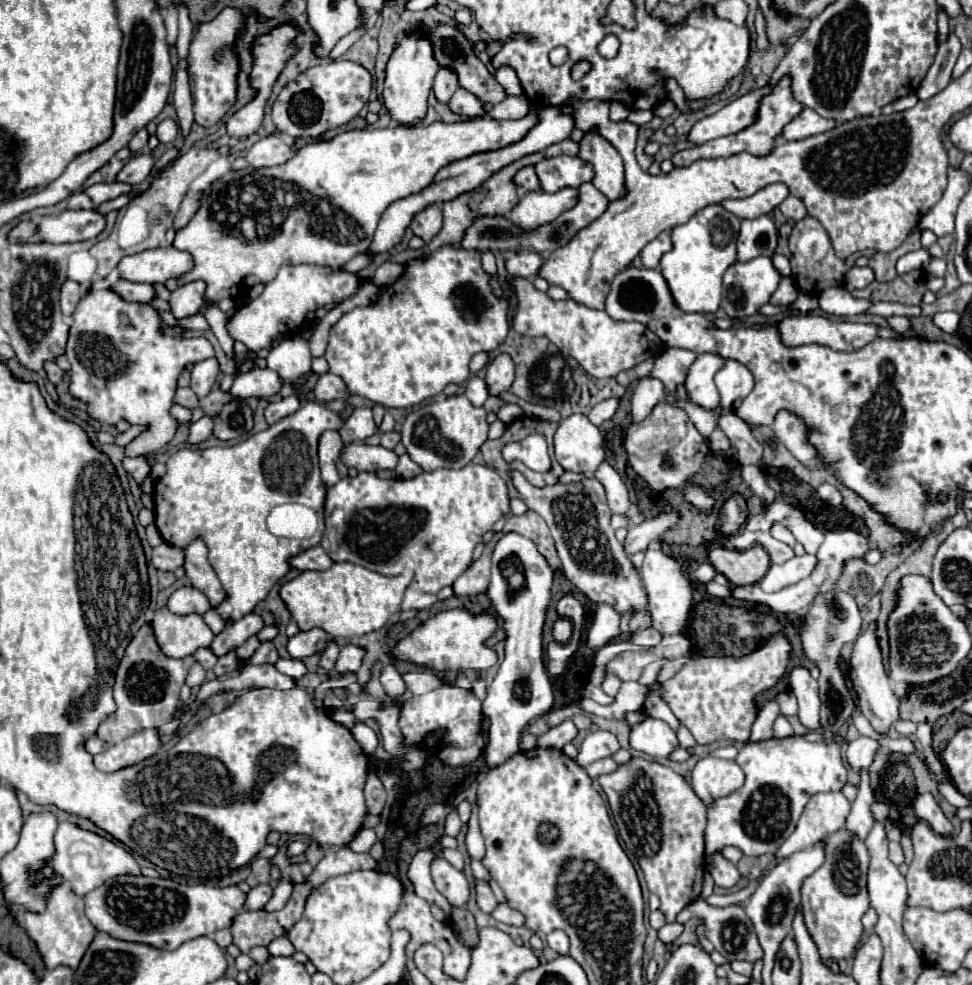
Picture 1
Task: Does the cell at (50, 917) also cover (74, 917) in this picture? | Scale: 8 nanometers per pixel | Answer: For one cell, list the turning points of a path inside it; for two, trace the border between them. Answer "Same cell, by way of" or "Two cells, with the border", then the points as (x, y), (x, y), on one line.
Same cell, by way of (62, 917)

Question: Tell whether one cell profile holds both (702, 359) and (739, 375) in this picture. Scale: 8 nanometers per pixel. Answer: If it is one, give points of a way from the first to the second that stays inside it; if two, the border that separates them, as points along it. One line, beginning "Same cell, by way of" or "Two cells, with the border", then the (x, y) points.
Two cells, with the border (720, 406), (720, 394), (717, 390), (717, 385), (715, 384), (714, 377), (716, 376), (716, 373), (724, 366), (726, 359)

